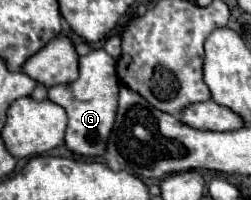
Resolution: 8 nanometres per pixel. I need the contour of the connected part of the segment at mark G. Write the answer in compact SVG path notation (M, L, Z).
M91 50L79 58L79 78L75 82L51 86L47 90L47 98L59 104L69 116L65 144L71 152L87 158L103 158L107 154L107 138L115 124L117 96L119 80L115 74L115 60L105 50Z

